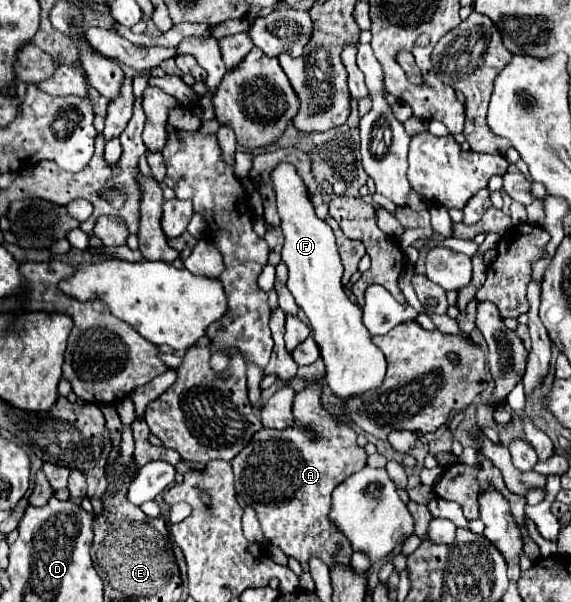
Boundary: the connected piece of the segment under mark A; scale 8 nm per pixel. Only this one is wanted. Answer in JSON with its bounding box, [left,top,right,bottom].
[233,389,367,565]

